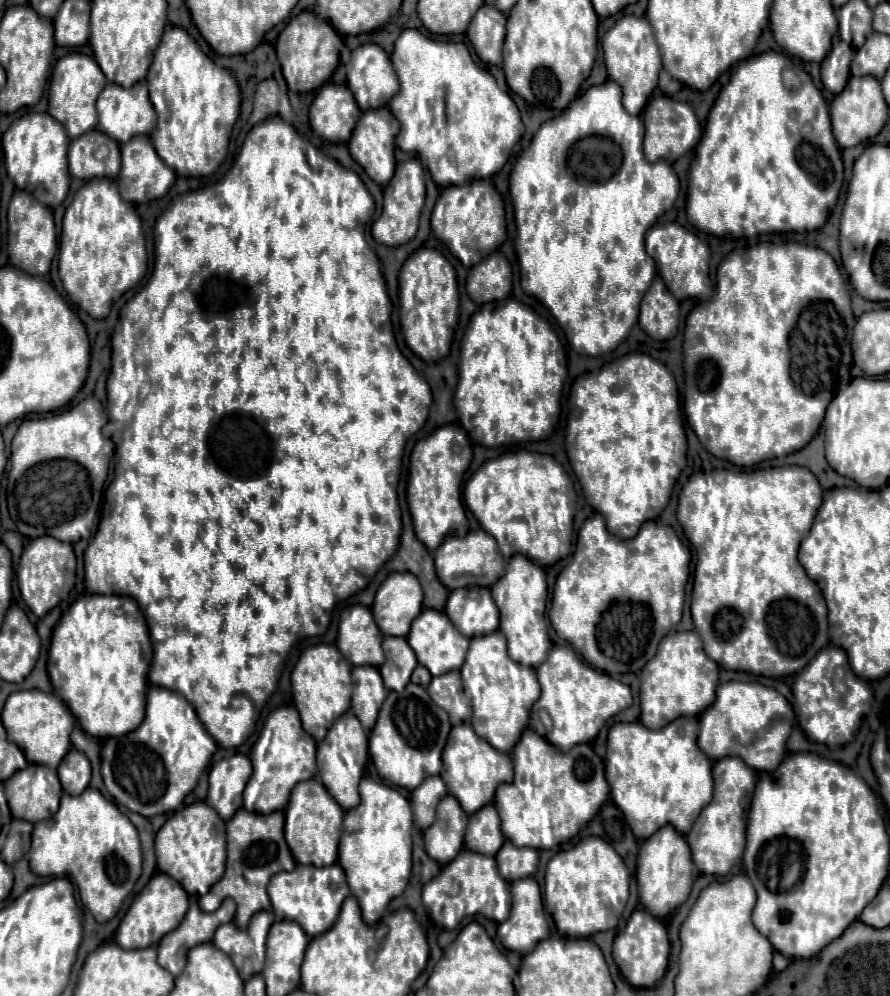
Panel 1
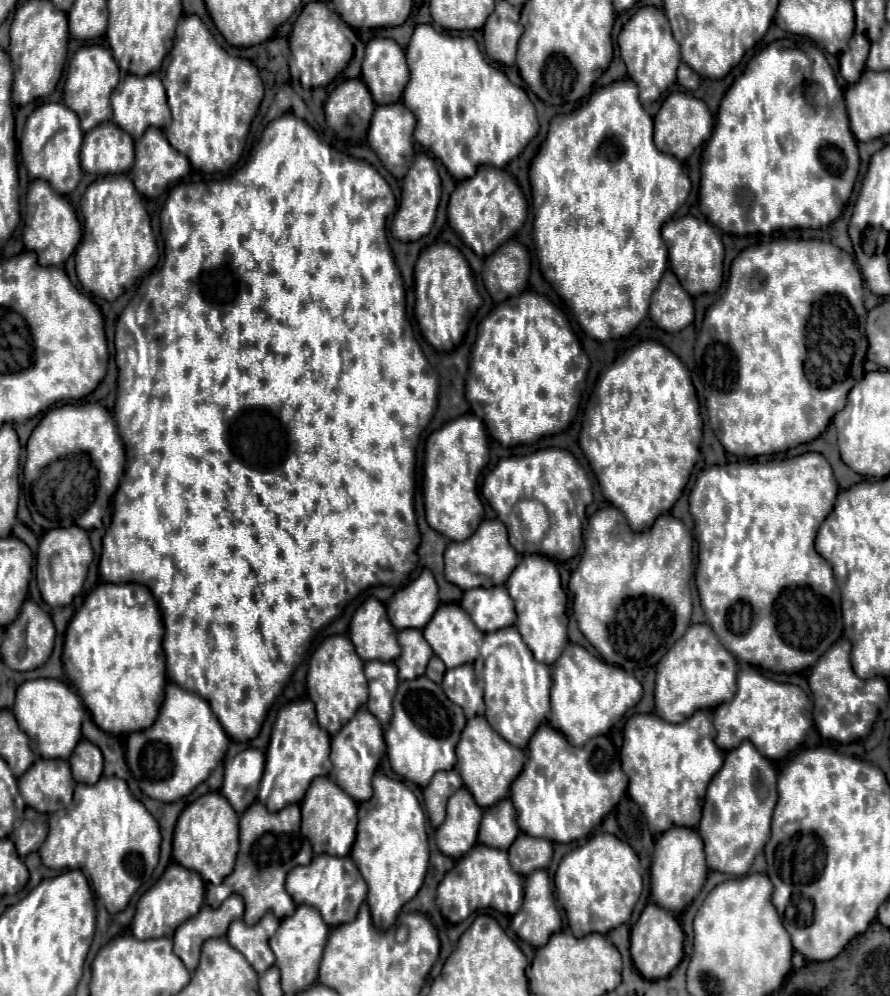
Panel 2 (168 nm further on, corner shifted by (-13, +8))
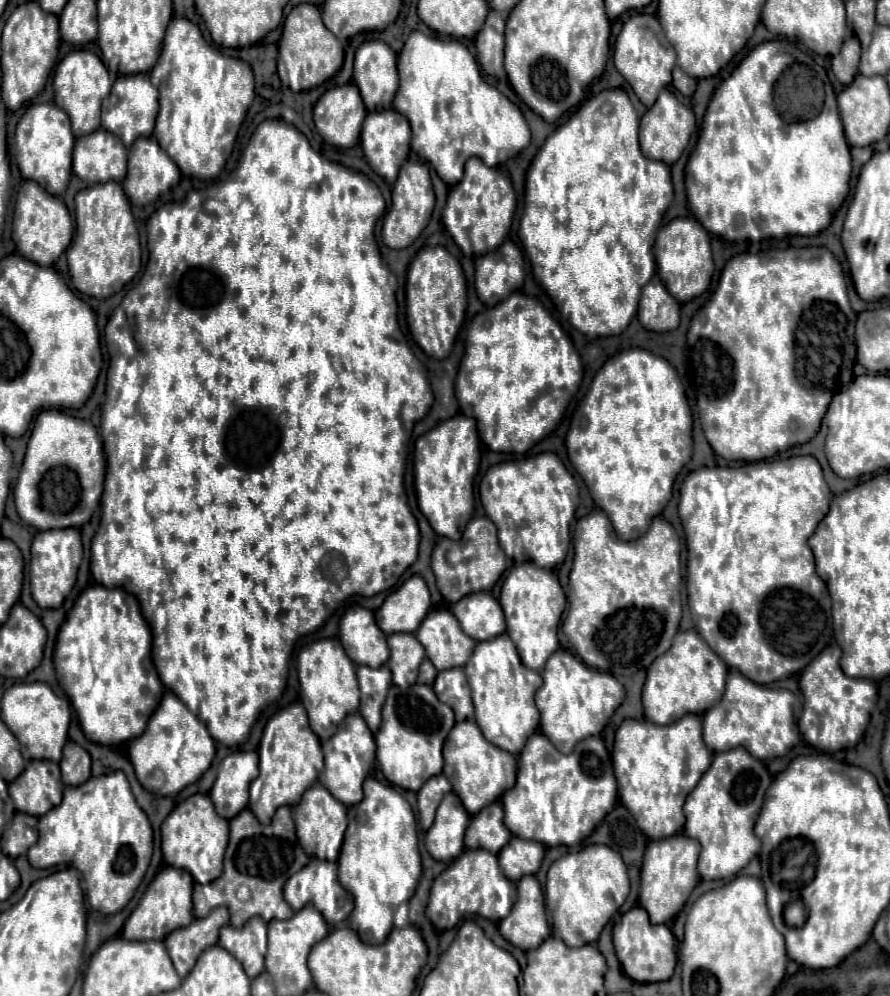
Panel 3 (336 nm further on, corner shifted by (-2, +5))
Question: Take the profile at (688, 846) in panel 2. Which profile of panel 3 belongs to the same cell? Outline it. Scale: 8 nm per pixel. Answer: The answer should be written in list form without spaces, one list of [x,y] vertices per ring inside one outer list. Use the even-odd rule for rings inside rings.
[[[673,835],[667,839],[651,841],[647,845],[643,867],[641,867],[641,889],[639,903],[649,913],[651,923],[669,923],[685,905],[693,887],[699,881],[697,875],[699,843],[687,835]]]

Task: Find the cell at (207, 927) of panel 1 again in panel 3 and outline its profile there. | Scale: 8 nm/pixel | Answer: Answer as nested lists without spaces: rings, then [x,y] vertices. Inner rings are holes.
[[[215,907],[207,917],[193,919],[187,927],[171,931],[169,939],[165,937],[165,947],[181,977],[185,977],[193,969],[201,951],[217,943],[219,929],[227,923],[229,923],[227,907]]]

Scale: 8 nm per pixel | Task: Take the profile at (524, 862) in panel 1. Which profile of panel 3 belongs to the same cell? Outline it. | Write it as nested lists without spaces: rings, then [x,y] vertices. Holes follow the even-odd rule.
[[[513,837],[503,851],[499,851],[499,865],[507,879],[519,881],[523,875],[533,875],[539,871],[545,855],[545,845],[537,841],[527,841]]]

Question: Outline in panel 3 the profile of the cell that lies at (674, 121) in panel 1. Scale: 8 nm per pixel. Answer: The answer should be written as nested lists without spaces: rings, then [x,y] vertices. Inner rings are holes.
[[[663,89],[659,93],[655,105],[641,117],[641,129],[639,129],[641,151],[649,159],[657,159],[657,161],[663,161],[667,165],[673,165],[681,157],[683,149],[687,147],[693,129],[695,129],[693,111],[689,107],[685,107],[671,91]]]

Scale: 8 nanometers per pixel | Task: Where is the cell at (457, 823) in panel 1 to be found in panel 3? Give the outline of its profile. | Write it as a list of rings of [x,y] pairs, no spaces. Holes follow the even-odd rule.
[[[451,791],[439,805],[435,823],[425,835],[425,847],[437,861],[453,861],[463,851],[463,835],[469,823],[469,815],[461,799]]]

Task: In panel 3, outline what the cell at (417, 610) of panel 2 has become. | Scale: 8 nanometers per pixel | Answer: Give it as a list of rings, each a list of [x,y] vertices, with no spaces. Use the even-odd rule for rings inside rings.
[[[413,575],[375,611],[379,627],[391,633],[413,633],[429,611],[431,599],[423,577]]]

